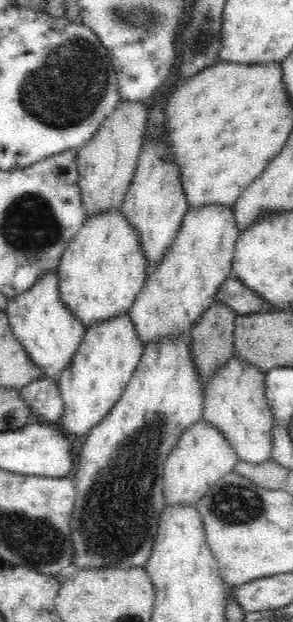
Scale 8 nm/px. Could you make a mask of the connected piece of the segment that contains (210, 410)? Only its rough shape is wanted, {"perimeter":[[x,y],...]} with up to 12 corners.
{"perimeter":[[233,356],[205,384],[202,419],[243,463],[272,461],[265,371]]}

